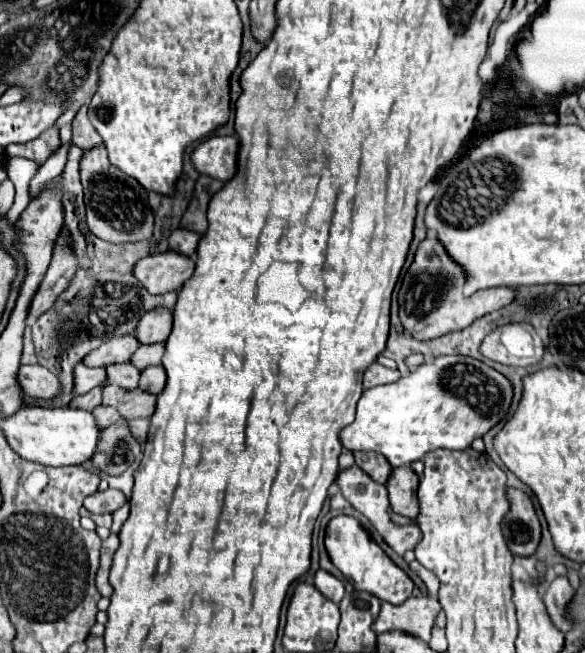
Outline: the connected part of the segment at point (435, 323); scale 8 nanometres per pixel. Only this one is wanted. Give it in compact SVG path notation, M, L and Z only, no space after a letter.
M426 238L420 242L414 262L408 268L400 292L398 292L398 304L400 304L400 320L404 328L418 340L430 340L444 334L450 334L454 330L462 330L470 326L478 316L484 316L488 312L494 312L514 300L512 288L488 288L478 290L472 296L462 294L464 286L464 272L456 262L450 260L444 246L436 238Z

